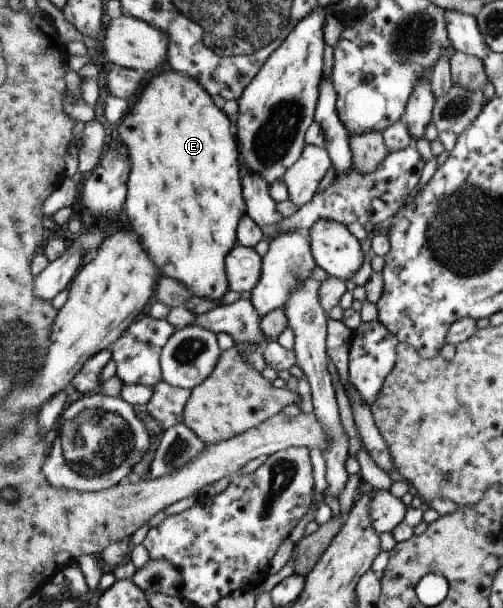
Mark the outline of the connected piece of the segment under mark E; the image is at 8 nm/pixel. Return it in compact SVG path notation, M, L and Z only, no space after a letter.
M173 68L163 71L144 86L142 93L125 115L124 120L118 124L118 132L120 140L128 149L131 161L130 182L124 208L129 220L131 220L131 228L137 231L139 236L142 236L144 249L147 249L155 264L160 268L161 276L176 278L186 284L194 292L194 296L213 299L216 302L221 300L225 296L225 292L230 289L226 273L226 258L238 243L238 226L243 216L247 214L247 203L241 174L243 166L240 162L237 136L233 132L233 120L213 102L211 95L195 77L187 76L173 70Z

